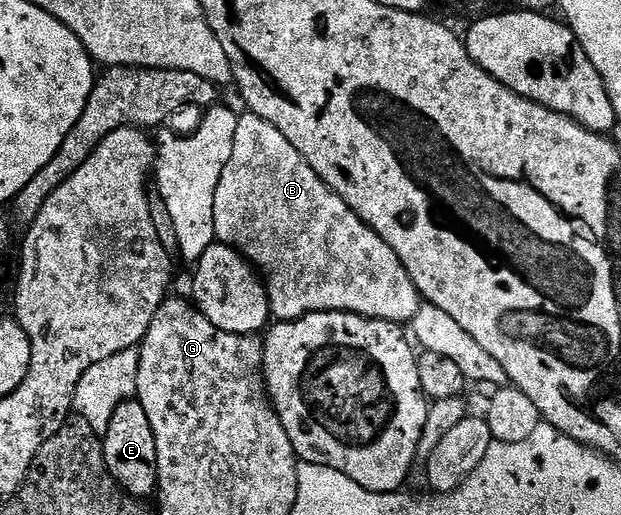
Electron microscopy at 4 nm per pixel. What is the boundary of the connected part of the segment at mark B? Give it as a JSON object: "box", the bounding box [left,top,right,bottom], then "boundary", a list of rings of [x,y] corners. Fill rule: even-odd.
{"box":[214,112,422,324],"boundary":[[[251,112],[240,114],[238,132],[234,134],[234,156],[230,158],[230,164],[226,164],[226,168],[222,172],[222,180],[218,182],[218,192],[214,194],[214,228],[217,243],[235,249],[262,275],[268,289],[273,319],[281,322],[294,322],[298,318],[304,318],[308,314],[317,314],[323,310],[344,310],[347,314],[360,314],[364,318],[381,318],[384,322],[408,324],[420,311],[422,305],[420,294],[410,280],[402,260],[398,260],[394,248],[390,248],[390,244],[386,244],[386,240],[382,240],[382,236],[378,236],[378,232],[371,230],[349,208],[346,200],[342,200],[342,196],[335,194],[322,181],[318,172],[314,172],[314,168],[310,168],[310,164],[306,164],[306,160],[298,152],[298,148],[294,148],[294,144],[290,144],[290,140],[286,140],[286,136],[282,136],[282,132],[278,132],[278,128],[274,128],[274,124],[262,120],[257,114]]]}

